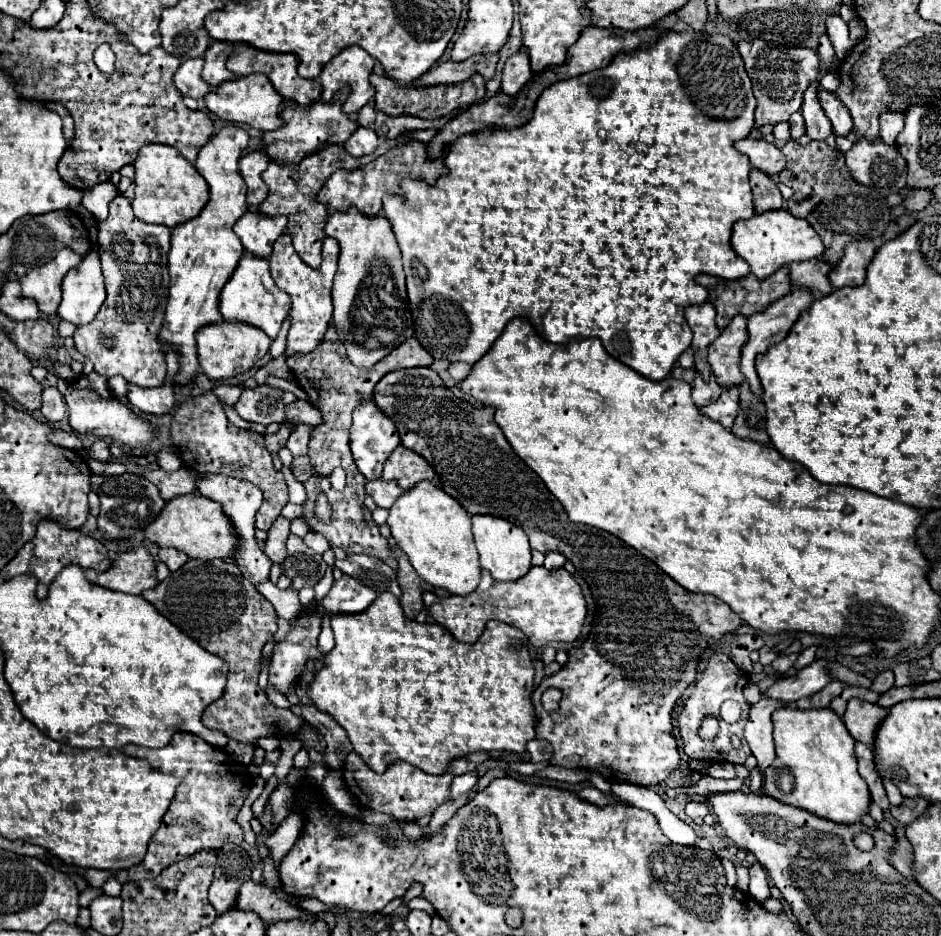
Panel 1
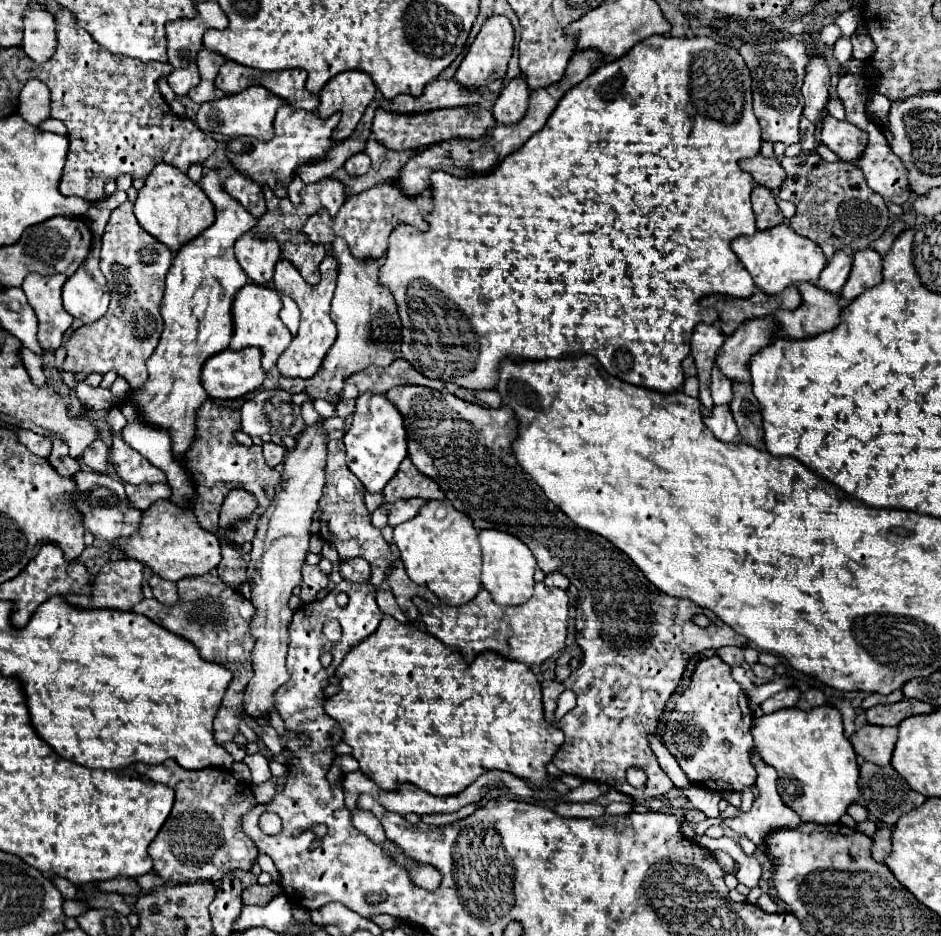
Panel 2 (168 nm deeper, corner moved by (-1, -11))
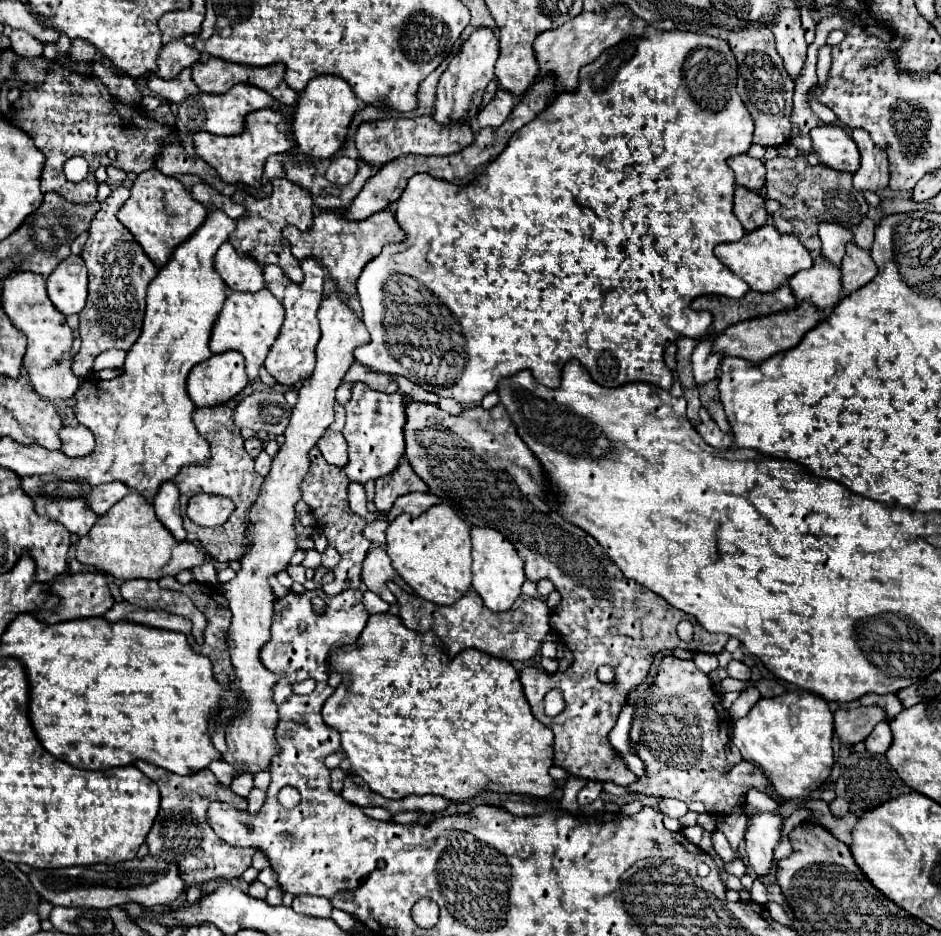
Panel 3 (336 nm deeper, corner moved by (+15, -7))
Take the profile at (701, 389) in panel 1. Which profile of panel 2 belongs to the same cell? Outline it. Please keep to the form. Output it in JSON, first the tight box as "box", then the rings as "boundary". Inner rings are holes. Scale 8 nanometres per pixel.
{"box":[712,373,732,405],"boundary":[[[712,373],[712,399],[714,399],[714,405],[726,405],[732,401],[732,381],[728,381],[726,375],[720,375],[720,373]]]}

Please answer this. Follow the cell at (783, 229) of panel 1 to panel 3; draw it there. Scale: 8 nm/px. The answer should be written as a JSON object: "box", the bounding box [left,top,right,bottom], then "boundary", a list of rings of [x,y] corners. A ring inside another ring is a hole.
{"box":[714,225,812,293],"boundary":[[[762,225],[752,233],[746,233],[740,241],[734,243],[720,243],[714,249],[716,257],[730,269],[734,271],[740,279],[744,279],[752,291],[768,293],[784,285],[794,273],[802,269],[812,267],[812,253],[796,239],[796,235],[788,233],[778,233],[776,227],[772,225]]]}

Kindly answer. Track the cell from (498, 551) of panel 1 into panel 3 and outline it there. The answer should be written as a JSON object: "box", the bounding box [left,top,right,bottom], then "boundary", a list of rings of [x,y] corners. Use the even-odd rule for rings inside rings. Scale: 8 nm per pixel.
{"box":[472,527,524,611],"boundary":[[[472,527],[472,587],[482,597],[484,605],[492,611],[506,611],[512,607],[516,597],[520,595],[520,587],[524,583],[524,563],[518,557],[514,545],[504,539],[500,531]]]}

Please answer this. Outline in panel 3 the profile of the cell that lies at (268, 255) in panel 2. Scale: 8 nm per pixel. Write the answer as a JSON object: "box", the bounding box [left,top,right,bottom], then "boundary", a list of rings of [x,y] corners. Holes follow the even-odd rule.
{"box":[214,241,266,291],"boundary":[[[230,241],[222,243],[216,251],[214,267],[220,273],[220,277],[226,281],[226,285],[234,291],[260,291],[266,287],[266,281],[262,277],[262,267],[254,257],[240,255]]]}

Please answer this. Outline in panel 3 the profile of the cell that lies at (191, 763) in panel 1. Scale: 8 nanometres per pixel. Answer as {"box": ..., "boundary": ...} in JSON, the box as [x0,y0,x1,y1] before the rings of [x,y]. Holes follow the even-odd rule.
{"box":[146,769,256,885],"boundary":[[[210,769],[196,771],[192,775],[178,777],[174,773],[164,773],[158,781],[160,787],[160,811],[154,819],[154,825],[146,837],[148,853],[160,857],[178,867],[180,879],[186,885],[198,885],[218,879],[240,877],[244,869],[250,867],[252,855],[256,849],[238,849],[216,837],[214,829],[206,821],[208,805],[212,801],[234,801],[234,791],[222,785]]]}

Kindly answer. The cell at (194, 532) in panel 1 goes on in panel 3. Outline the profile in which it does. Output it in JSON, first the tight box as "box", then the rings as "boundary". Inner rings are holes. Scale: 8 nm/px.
{"box":[76,491,206,579],"boundary":[[[130,491],[118,501],[92,531],[78,541],[76,559],[84,565],[92,565],[116,579],[160,579],[164,575],[178,575],[184,569],[192,569],[206,563],[204,551],[190,541],[176,541],[174,535],[158,521],[152,505],[140,497],[138,491]]]}

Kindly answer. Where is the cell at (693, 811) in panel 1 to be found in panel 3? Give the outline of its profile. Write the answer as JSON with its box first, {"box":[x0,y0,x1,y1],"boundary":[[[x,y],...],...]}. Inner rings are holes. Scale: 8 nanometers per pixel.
{"box":[658,799,688,819],"boundary":[[[662,799],[662,801],[658,803],[658,809],[660,809],[664,815],[676,817],[676,819],[680,819],[680,817],[684,817],[684,815],[688,813],[688,805],[682,803],[682,801],[674,801],[674,799]]]}

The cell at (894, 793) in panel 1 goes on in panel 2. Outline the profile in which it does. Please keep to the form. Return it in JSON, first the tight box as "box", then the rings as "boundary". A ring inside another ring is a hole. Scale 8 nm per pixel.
{"box":[852,723,898,767],"boundary":[[[866,723],[862,729],[854,733],[852,747],[866,761],[884,767],[892,759],[896,739],[898,739],[898,727],[878,727]]]}

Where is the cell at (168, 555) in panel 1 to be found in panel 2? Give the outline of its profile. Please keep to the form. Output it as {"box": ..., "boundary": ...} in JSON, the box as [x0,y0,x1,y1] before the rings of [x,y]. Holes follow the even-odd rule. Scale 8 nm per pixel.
{"box":[148,575,178,605],"boundary":[[[152,575],[148,583],[150,583],[150,587],[152,587],[152,593],[154,593],[156,601],[160,601],[160,603],[164,603],[164,605],[178,603],[176,583],[172,583],[172,581],[166,581],[166,579],[160,579],[158,575]]]}

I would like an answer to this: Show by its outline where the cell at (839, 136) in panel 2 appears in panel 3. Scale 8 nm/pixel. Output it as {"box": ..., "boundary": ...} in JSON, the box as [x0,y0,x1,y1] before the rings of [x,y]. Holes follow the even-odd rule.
{"box":[810,125,860,173],"boundary":[[[818,125],[810,131],[812,149],[820,161],[832,169],[854,173],[860,165],[860,155],[854,139],[840,125]]]}

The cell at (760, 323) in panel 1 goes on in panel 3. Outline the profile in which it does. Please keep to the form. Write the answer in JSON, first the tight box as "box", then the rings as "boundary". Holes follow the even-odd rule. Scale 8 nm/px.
{"box":[788,257,840,313],"boundary":[[[816,257],[814,267],[796,273],[788,281],[798,303],[810,301],[822,313],[840,301],[840,269],[832,267],[826,259]]]}

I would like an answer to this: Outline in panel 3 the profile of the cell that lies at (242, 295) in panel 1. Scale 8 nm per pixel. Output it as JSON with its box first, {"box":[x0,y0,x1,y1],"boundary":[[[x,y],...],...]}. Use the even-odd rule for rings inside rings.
{"box":[210,289,284,379],"boundary":[[[262,289],[256,293],[232,291],[224,301],[224,307],[214,323],[212,337],[210,337],[210,351],[212,353],[224,353],[228,349],[240,351],[246,359],[248,377],[256,379],[258,369],[266,359],[266,353],[270,351],[272,343],[280,333],[282,321],[284,321],[284,307],[276,301],[276,297],[268,289]]]}

